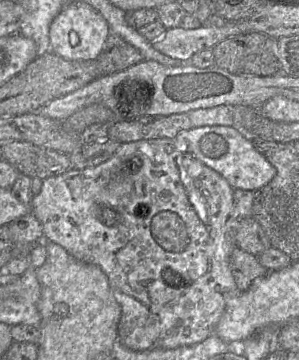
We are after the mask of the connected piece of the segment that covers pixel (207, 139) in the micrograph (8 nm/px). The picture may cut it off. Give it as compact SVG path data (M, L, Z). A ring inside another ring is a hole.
M202 126L180 131L175 137L176 147L182 153L189 153L209 168L219 173L233 189L257 191L267 185L276 175L276 169L254 147L251 137L237 129L226 126Z

